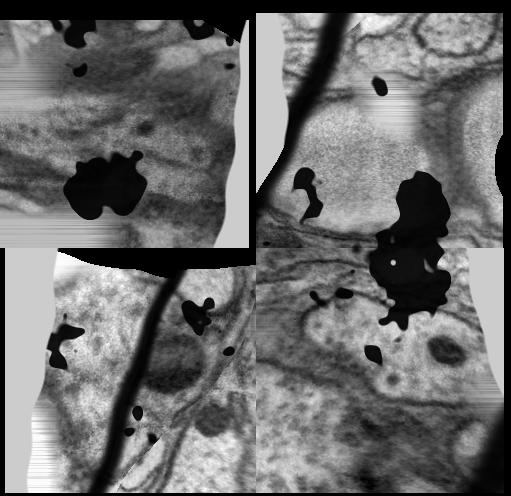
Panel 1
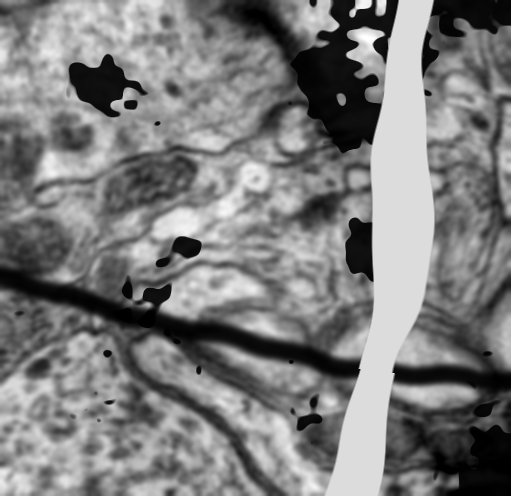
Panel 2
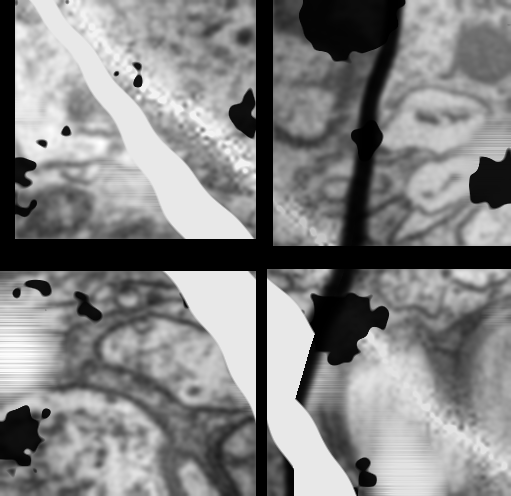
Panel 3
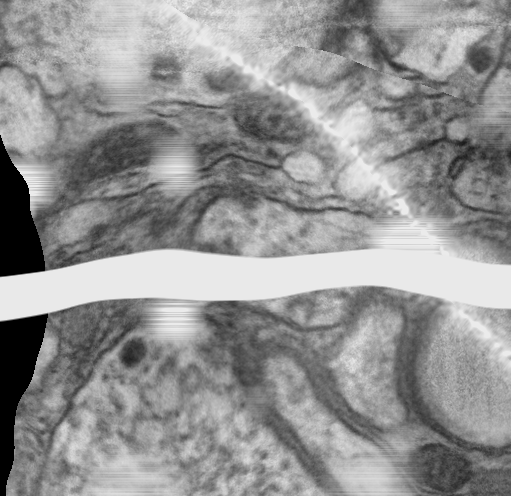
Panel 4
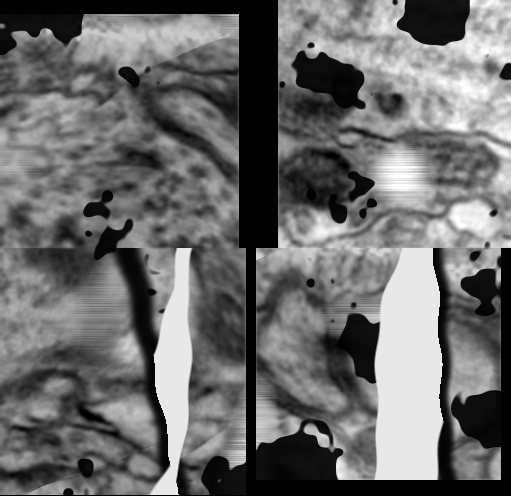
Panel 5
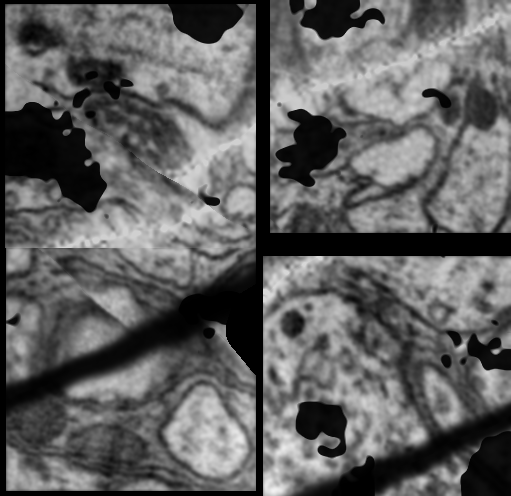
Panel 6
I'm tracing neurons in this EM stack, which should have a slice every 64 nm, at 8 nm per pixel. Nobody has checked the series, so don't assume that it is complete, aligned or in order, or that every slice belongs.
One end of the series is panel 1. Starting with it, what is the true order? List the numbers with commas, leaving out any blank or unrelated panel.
1, 3, 6, 4, 5, 2

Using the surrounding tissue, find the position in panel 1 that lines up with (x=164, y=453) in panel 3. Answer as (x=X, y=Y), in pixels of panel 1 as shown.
(x=350, y=452)

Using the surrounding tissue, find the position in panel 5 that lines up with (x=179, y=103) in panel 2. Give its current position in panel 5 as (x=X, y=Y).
(x=495, y=83)

